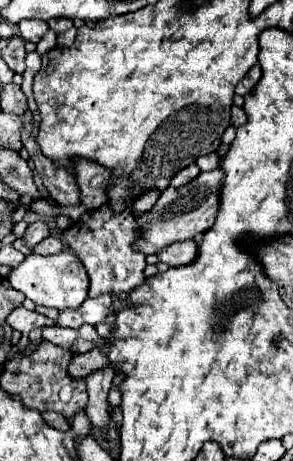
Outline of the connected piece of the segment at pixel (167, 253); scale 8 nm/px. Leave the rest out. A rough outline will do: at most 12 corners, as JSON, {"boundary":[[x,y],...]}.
{"boundary":[[183,240],[157,252],[169,266],[193,262],[195,240]]}

